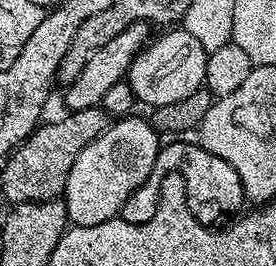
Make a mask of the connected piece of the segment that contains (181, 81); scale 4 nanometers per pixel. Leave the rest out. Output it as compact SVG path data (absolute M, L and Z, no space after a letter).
M182 29L164 31L167 32L164 35L156 34L135 56L125 80L133 89L136 100L140 104L148 103L148 108L151 109L173 105L173 101L181 101L184 97L189 97L189 93L197 93L205 84L209 53L201 49L201 41L196 41L189 32Z

